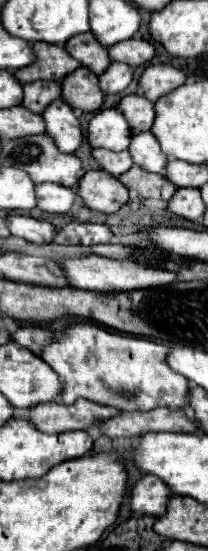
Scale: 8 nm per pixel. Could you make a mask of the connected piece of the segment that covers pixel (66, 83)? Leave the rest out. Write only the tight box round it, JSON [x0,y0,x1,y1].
[60,66,104,112]

